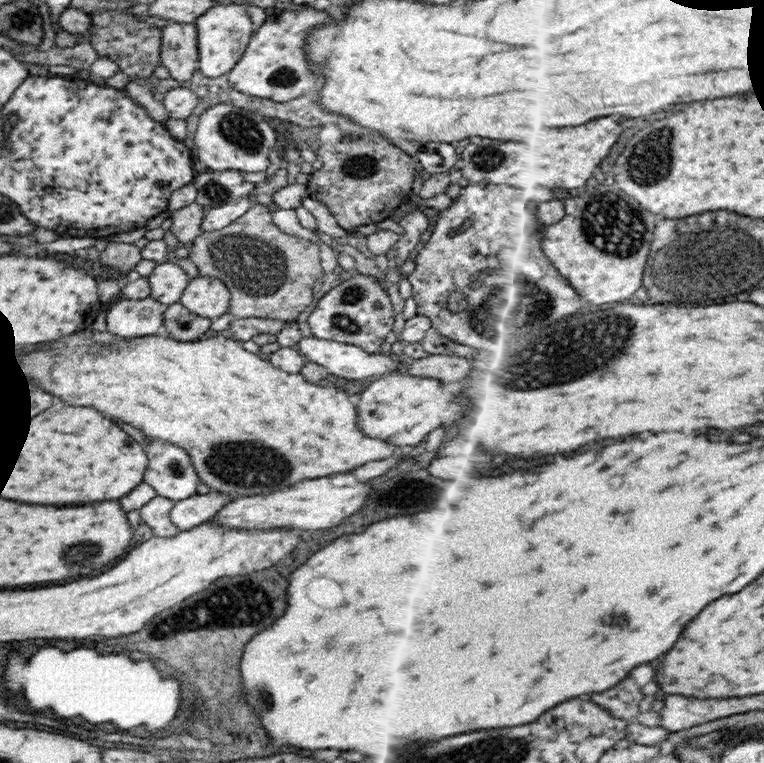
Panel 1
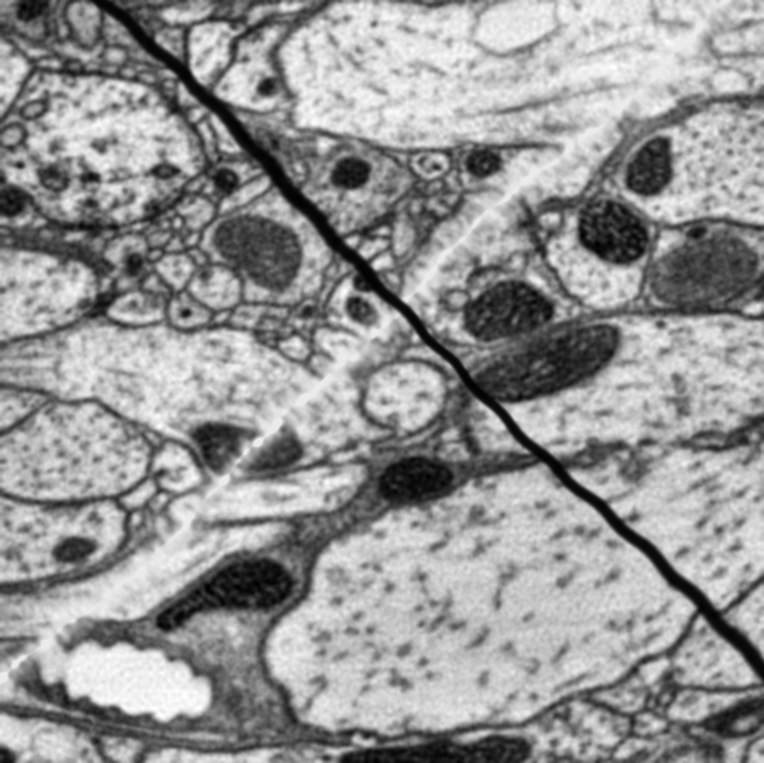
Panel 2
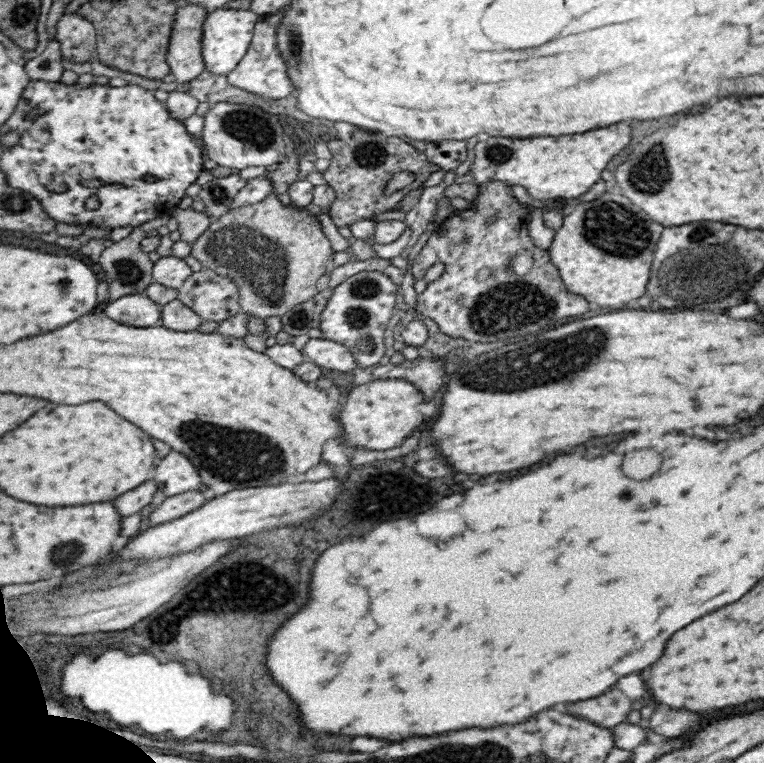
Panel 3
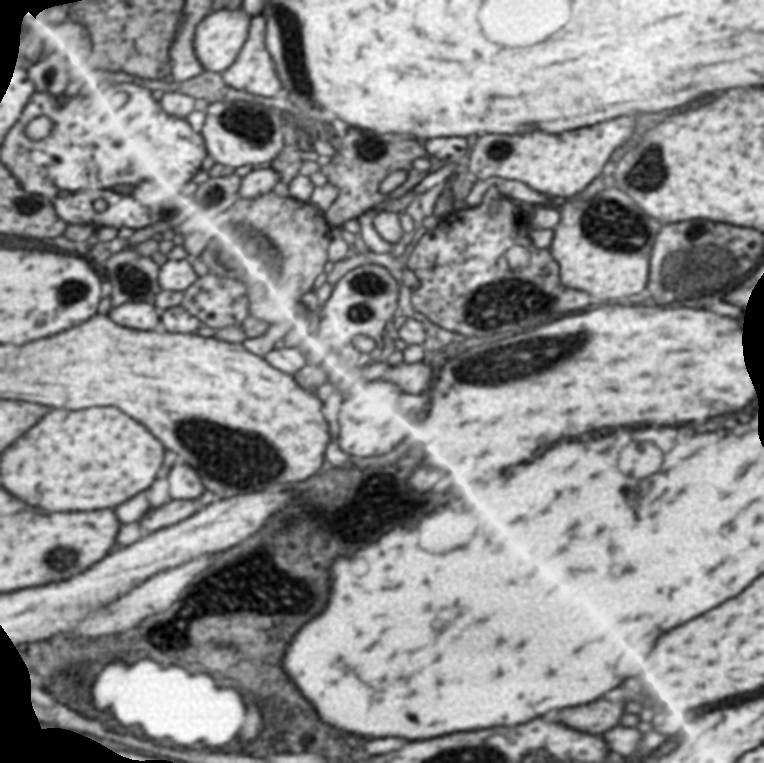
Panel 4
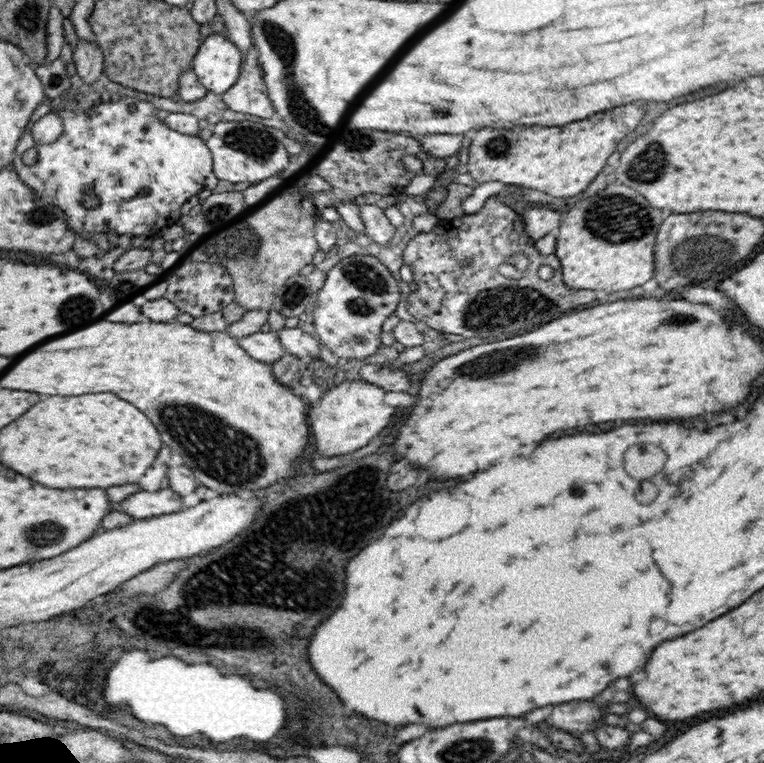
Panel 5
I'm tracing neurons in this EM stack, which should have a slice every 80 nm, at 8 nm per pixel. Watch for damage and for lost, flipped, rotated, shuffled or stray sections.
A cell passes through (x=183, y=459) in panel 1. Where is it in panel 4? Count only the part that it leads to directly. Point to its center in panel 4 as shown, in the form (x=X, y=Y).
(x=186, y=483)

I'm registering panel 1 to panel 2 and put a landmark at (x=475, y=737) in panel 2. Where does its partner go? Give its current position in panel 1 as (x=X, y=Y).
(x=470, y=736)

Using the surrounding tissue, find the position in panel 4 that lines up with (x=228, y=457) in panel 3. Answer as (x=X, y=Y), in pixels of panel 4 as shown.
(x=232, y=461)

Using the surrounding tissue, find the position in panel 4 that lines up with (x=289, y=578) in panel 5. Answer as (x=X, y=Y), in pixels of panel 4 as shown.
(x=287, y=579)

